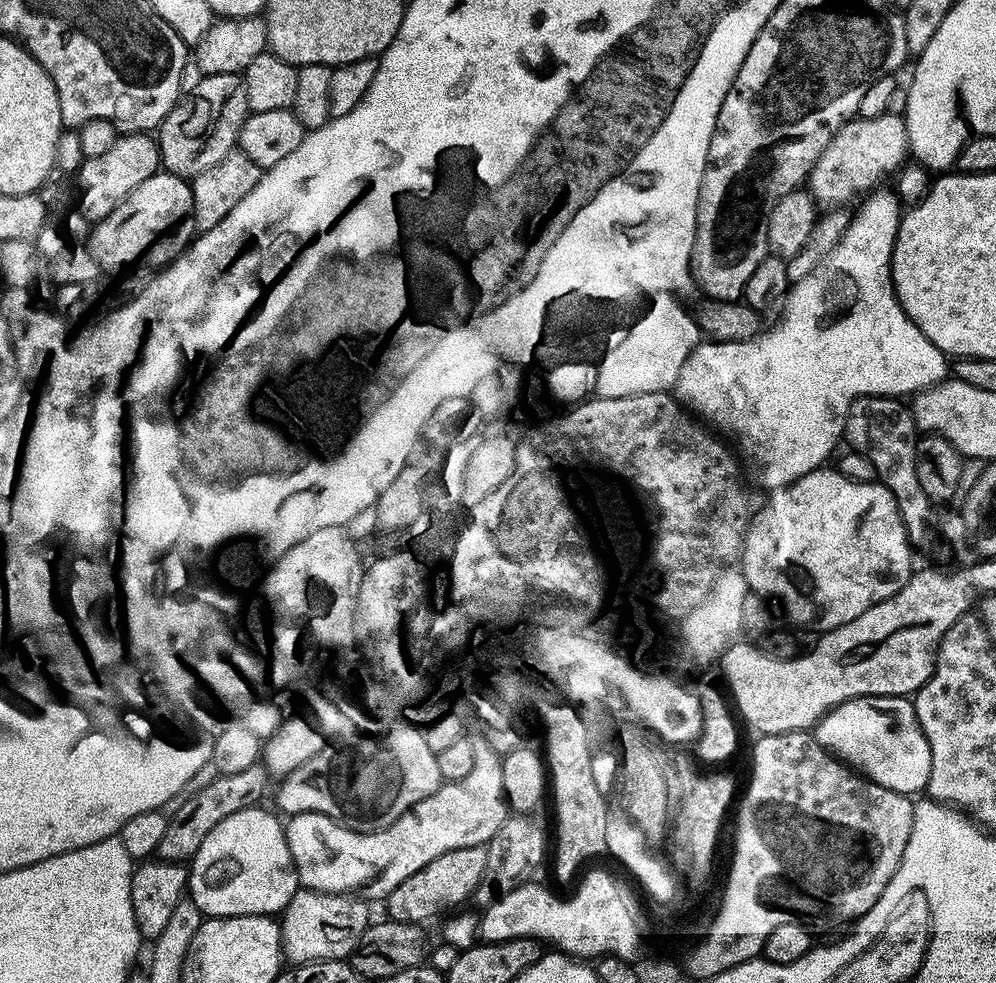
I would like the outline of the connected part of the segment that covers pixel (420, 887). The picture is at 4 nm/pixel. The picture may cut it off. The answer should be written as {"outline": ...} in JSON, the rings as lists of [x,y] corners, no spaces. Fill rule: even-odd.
{"outline":[[[466,846],[458,850],[450,850],[434,862],[422,866],[418,874],[410,874],[402,886],[394,886],[394,890],[386,898],[388,904],[387,919],[423,925],[424,920],[444,912],[447,908],[459,909],[463,900],[469,901],[480,880],[487,870],[487,850],[484,846]]]}

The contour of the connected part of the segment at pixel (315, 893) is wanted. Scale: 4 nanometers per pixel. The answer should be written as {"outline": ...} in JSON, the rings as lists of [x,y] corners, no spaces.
{"outline":[[[297,887],[278,920],[284,960],[292,966],[313,964],[316,960],[348,960],[369,926],[367,903],[367,899],[356,894]]]}

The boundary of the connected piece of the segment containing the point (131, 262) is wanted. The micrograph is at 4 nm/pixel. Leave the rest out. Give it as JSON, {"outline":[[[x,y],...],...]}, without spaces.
{"outline":[[[158,171],[142,186],[138,186],[130,193],[122,203],[118,205],[105,220],[99,221],[91,233],[92,242],[90,249],[96,256],[101,269],[112,272],[120,272],[123,268],[132,270],[135,264],[149,264],[152,270],[162,269],[171,265],[183,254],[189,251],[190,245],[197,239],[198,229],[194,218],[194,198],[192,197],[192,185],[185,177],[176,176],[172,172]]]}

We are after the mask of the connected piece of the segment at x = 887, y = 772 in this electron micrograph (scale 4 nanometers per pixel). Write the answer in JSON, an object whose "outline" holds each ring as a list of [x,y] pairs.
{"outline":[[[857,698],[843,701],[835,708],[824,713],[815,725],[816,741],[827,752],[831,752],[837,760],[851,766],[855,771],[889,788],[905,794],[923,793],[930,778],[930,746],[926,742],[926,734],[922,734],[922,726],[916,717],[916,705],[908,698]]]}

